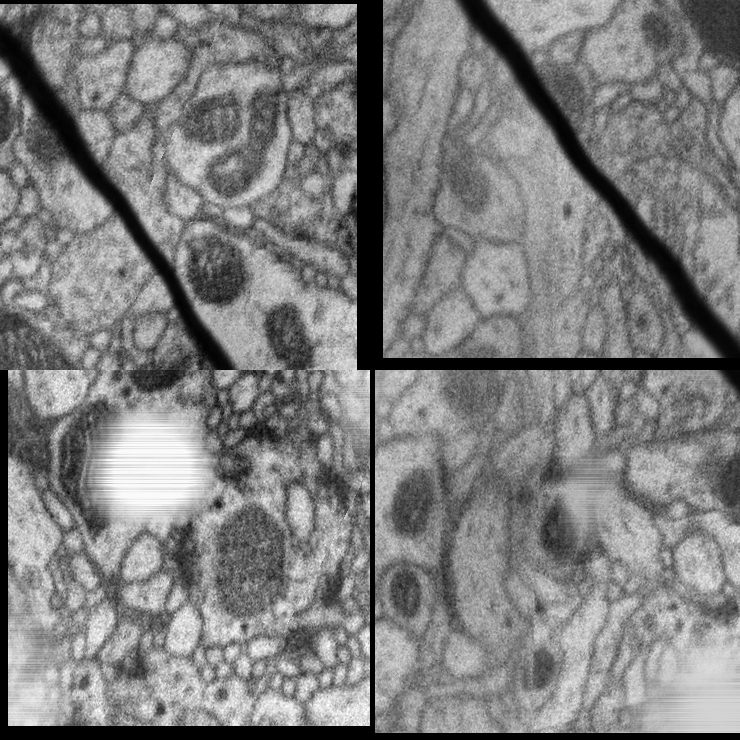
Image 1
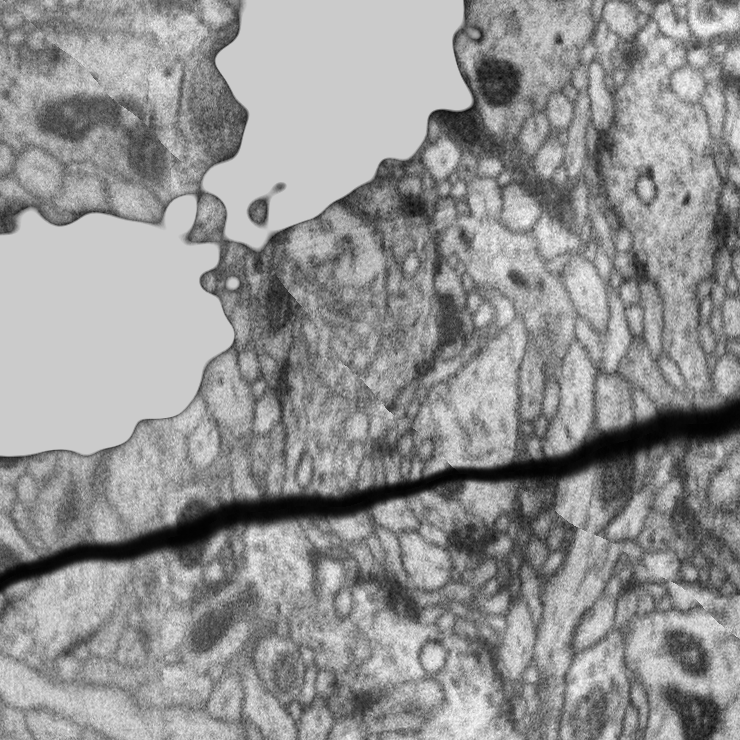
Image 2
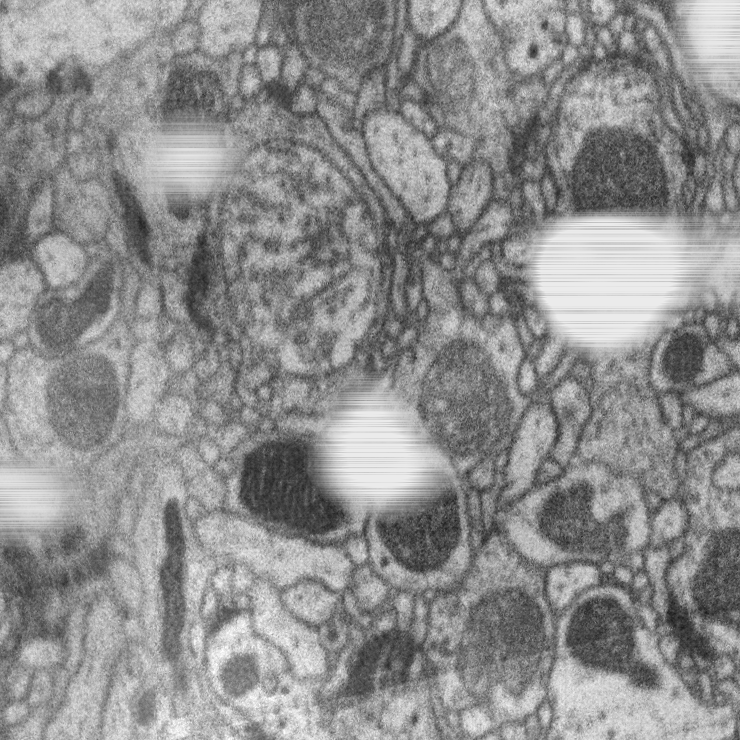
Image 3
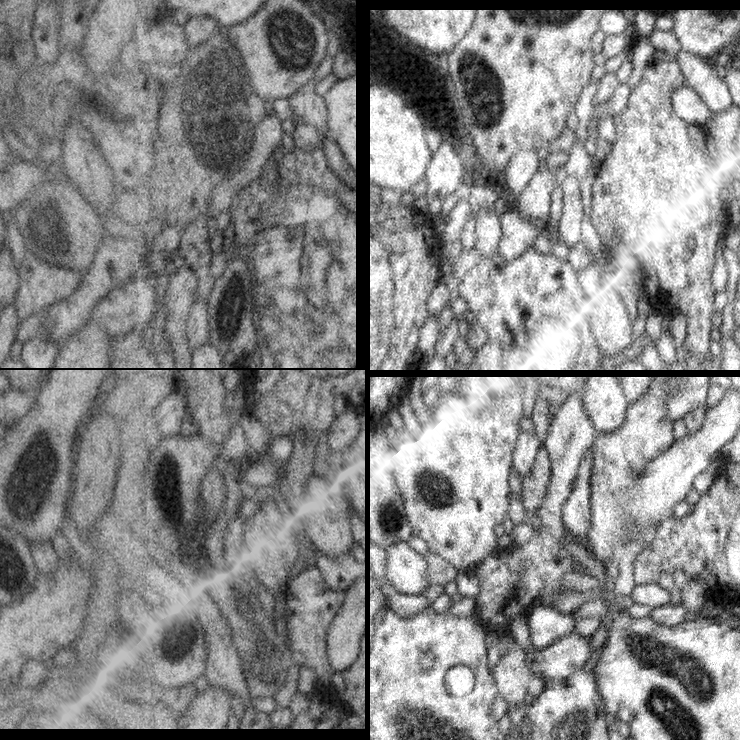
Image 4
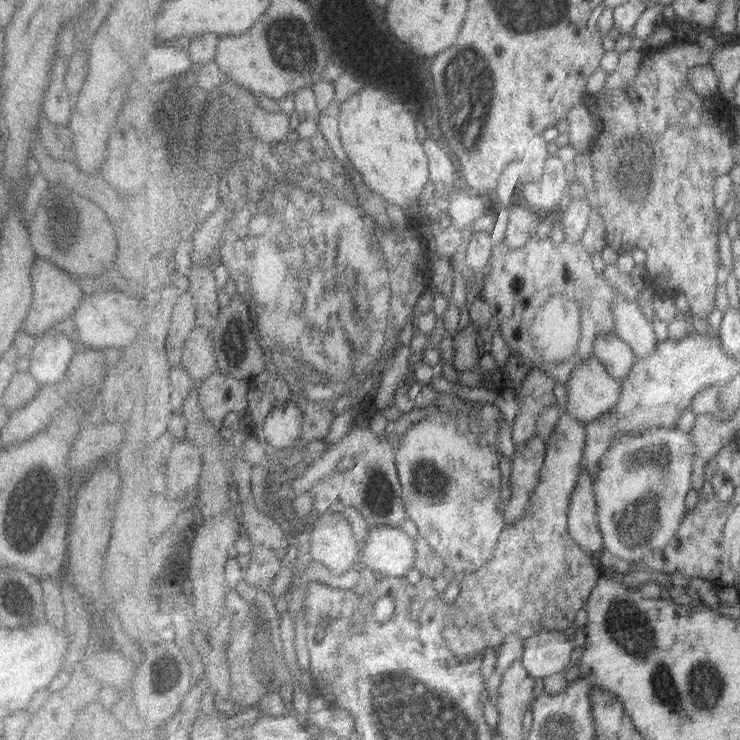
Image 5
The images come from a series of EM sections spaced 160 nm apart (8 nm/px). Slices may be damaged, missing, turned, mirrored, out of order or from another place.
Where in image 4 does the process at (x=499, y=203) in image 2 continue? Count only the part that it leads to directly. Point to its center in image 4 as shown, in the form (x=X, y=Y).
(x=488, y=228)

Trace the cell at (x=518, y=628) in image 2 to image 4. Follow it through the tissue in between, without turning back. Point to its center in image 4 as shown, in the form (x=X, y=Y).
(x=513, y=673)

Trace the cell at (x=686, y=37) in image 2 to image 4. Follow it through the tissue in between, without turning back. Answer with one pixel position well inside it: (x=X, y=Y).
(x=716, y=93)

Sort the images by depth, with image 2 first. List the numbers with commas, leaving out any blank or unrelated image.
2, 4, 5, 1, 3

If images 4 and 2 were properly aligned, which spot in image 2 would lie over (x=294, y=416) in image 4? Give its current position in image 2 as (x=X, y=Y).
(x=322, y=461)

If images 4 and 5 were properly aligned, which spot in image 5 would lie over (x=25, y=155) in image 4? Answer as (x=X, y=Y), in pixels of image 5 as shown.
(x=36, y=166)

